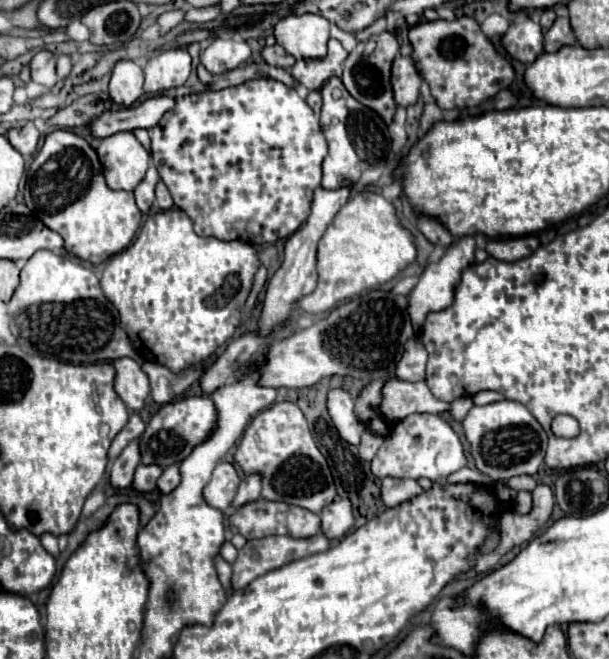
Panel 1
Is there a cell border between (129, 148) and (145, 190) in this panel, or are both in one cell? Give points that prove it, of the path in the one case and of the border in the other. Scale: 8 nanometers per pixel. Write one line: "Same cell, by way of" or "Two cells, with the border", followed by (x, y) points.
Two cells, with the border (133, 191), (145, 178), (146, 172), (151, 165)

